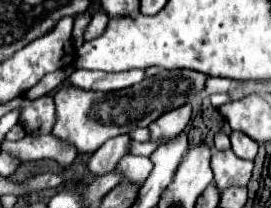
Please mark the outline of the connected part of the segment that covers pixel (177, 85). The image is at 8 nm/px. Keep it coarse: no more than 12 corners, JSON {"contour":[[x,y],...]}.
{"contour":[[162,70],[116,92],[54,92],[52,134],[92,154],[202,92],[206,74]]}

